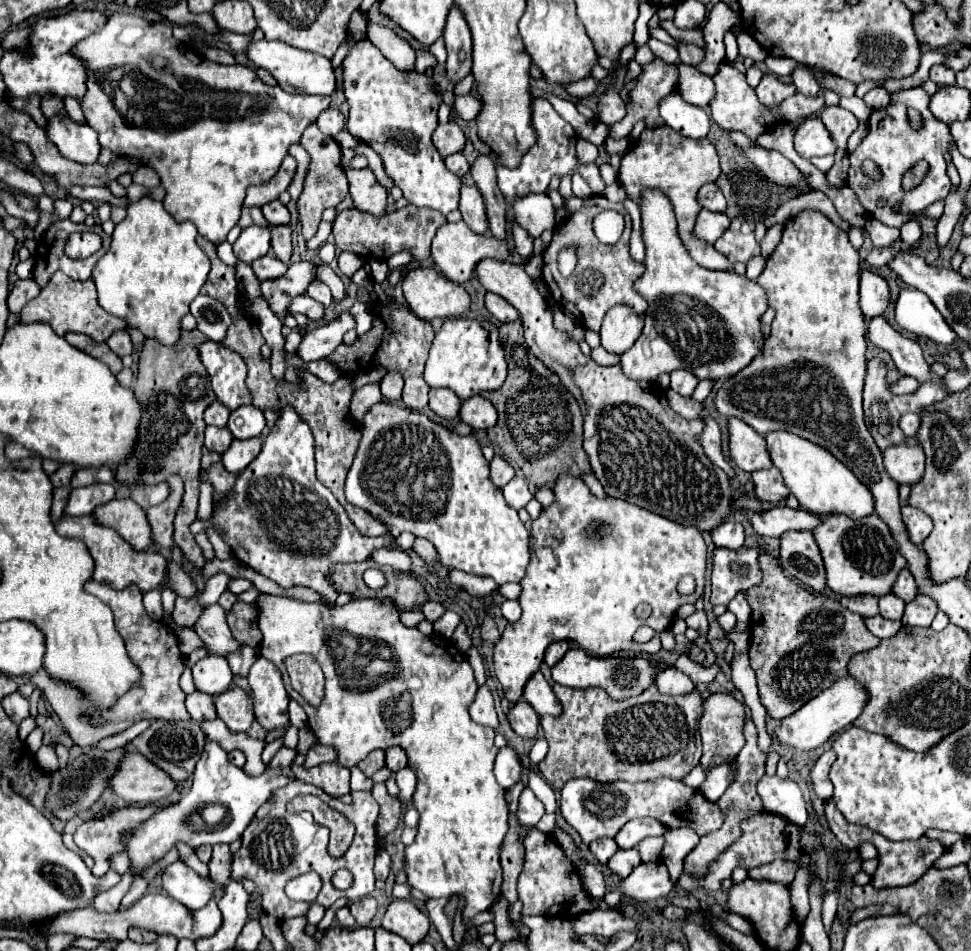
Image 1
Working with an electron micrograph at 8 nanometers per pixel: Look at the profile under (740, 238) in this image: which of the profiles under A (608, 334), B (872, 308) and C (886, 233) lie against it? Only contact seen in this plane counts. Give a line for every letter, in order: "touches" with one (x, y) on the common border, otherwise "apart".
A: apart
B: apart
C: apart

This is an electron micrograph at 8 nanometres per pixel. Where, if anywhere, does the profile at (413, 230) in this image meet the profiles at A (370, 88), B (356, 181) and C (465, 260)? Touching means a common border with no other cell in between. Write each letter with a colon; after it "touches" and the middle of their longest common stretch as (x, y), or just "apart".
A: touches (428, 208)
B: touches (368, 212)
C: touches (433, 238)

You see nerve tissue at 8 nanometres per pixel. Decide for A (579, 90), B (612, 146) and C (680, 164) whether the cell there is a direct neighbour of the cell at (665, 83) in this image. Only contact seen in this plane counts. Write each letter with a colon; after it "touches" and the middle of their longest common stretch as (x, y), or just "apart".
A: apart
B: touches (619, 138)
C: touches (655, 128)

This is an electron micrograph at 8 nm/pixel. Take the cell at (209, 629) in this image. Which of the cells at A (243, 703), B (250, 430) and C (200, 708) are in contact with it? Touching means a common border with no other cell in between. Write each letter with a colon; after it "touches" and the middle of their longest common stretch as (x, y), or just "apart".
A: apart
B: apart
C: apart

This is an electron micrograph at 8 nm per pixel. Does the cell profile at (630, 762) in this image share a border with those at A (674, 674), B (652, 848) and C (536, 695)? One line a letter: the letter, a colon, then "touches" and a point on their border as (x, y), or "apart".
A: touches (671, 694)
B: apart
C: touches (559, 703)

